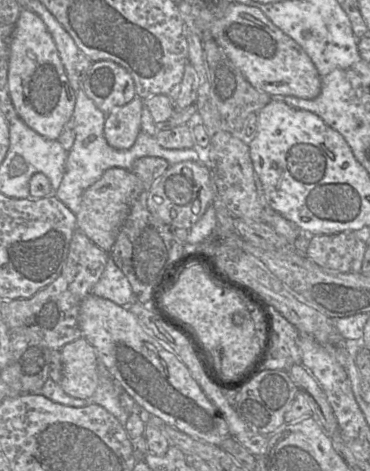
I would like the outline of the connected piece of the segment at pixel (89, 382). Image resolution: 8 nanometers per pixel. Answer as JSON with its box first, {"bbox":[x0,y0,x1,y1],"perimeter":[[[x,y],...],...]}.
{"bbox":[59,337,99,398],"perimeter":[[[83,337],[64,345],[60,350],[62,379],[59,383],[69,396],[90,398],[99,383],[98,356]]]}

